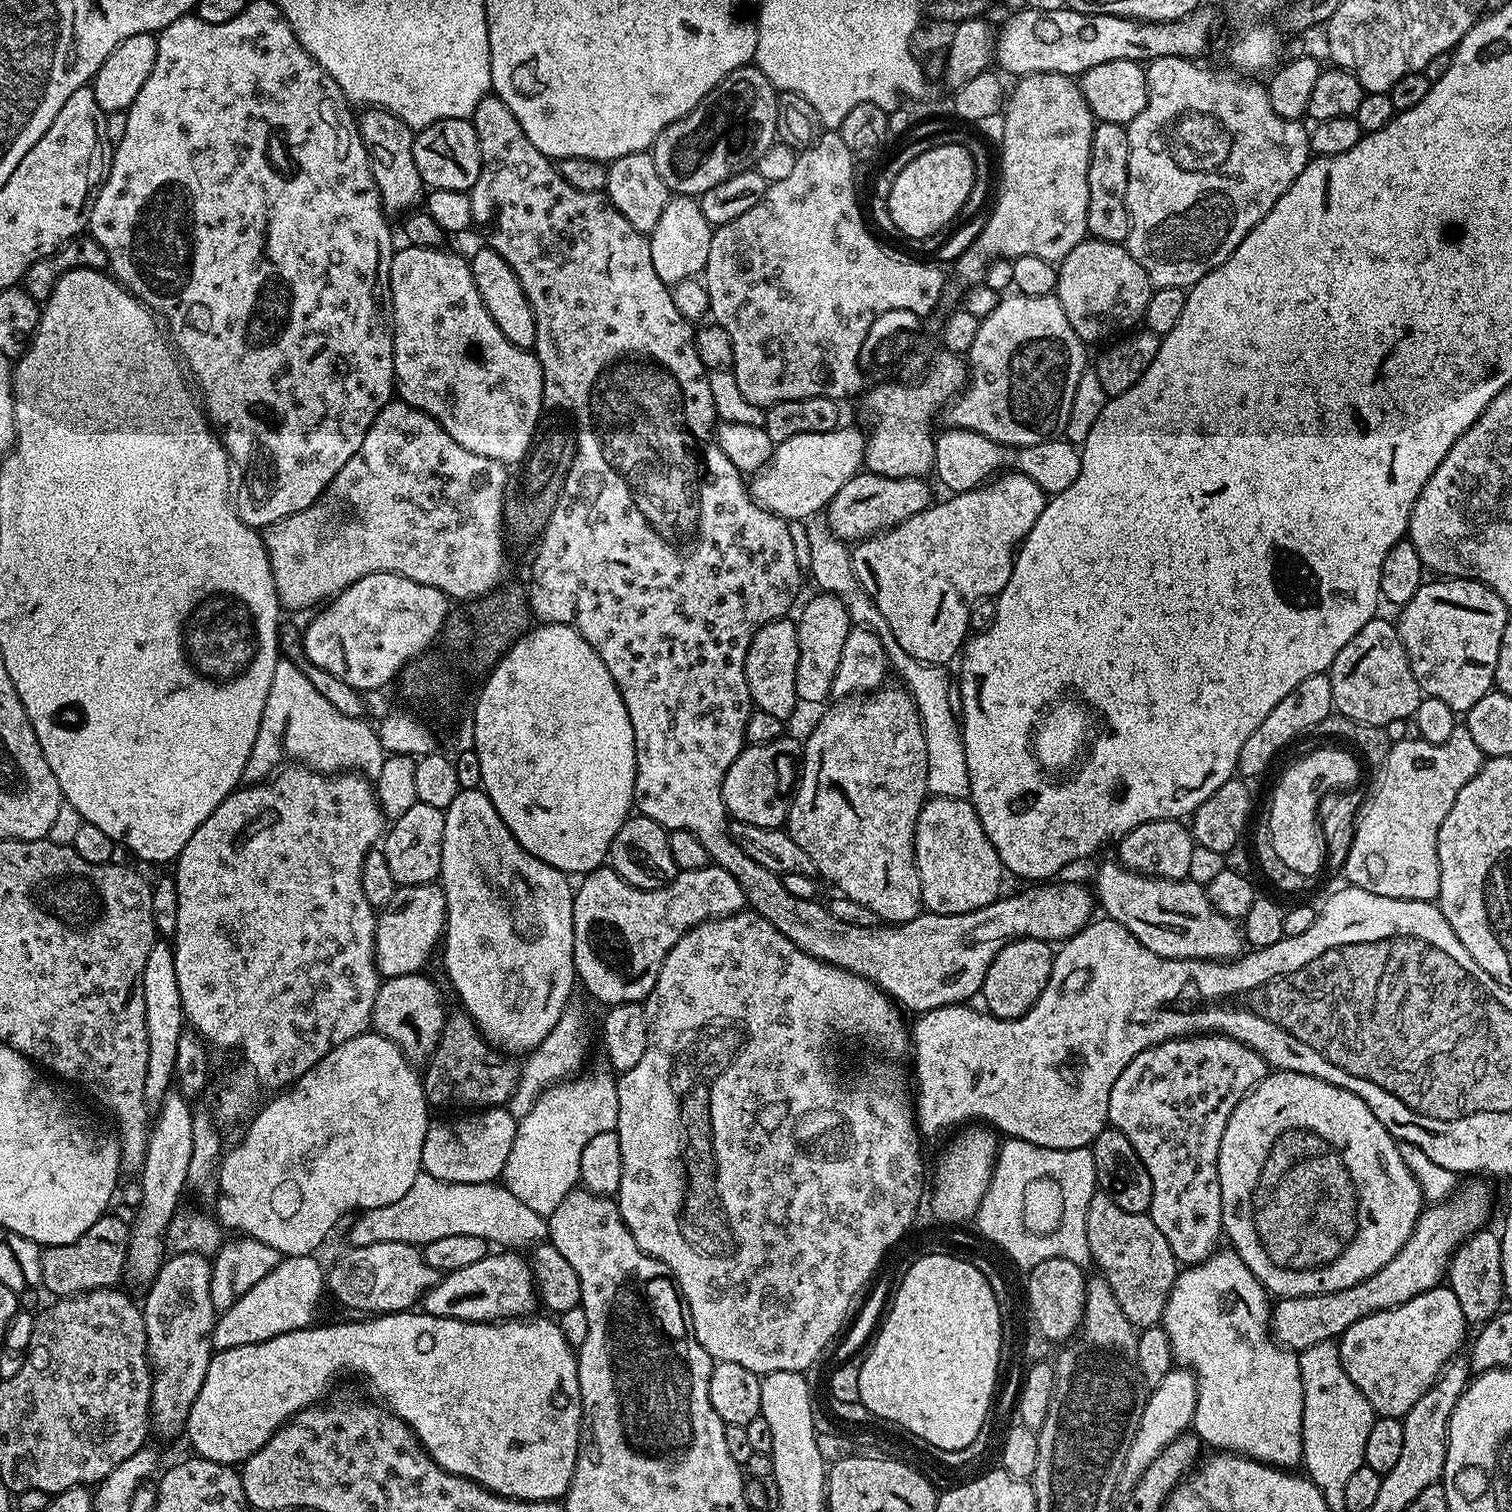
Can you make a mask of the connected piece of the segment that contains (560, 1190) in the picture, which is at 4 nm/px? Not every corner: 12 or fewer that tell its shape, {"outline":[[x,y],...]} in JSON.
{"outline":[[617,1077],[561,1080],[518,1121],[502,1187],[546,1218],[615,1132]]}

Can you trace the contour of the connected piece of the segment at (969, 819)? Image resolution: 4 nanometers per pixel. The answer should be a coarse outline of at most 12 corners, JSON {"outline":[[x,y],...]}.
{"outline":[[932,796],[914,850],[927,911],[966,914],[1006,869],[971,799]]}

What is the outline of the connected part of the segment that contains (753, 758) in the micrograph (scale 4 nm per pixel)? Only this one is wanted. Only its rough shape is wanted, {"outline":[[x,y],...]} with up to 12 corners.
{"outline":[[789,738],[754,744],[726,770],[720,792],[732,820],[779,828],[776,755]]}

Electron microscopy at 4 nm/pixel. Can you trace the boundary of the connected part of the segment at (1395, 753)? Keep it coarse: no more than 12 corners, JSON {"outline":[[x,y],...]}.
{"outline":[[1467,726],[1393,743],[1342,867],[1440,895],[1438,826],[1485,759]]}

